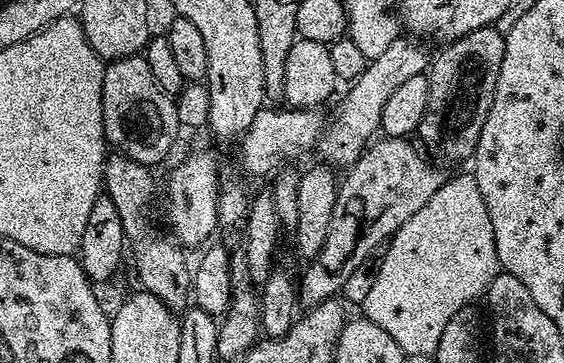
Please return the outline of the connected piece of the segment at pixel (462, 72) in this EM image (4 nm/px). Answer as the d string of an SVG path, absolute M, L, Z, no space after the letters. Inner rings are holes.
M496 25L484 26L448 43L442 50L445 51L438 58L432 59L427 70L427 112L423 112L423 120L417 125L415 134L416 137L421 137L422 144L429 149L427 154L430 159L446 164L445 162L461 162L464 158L466 161L473 157L479 132L483 132L483 120L487 120L487 112L493 103L495 84L499 80L499 68L503 68L505 35L498 32Z

